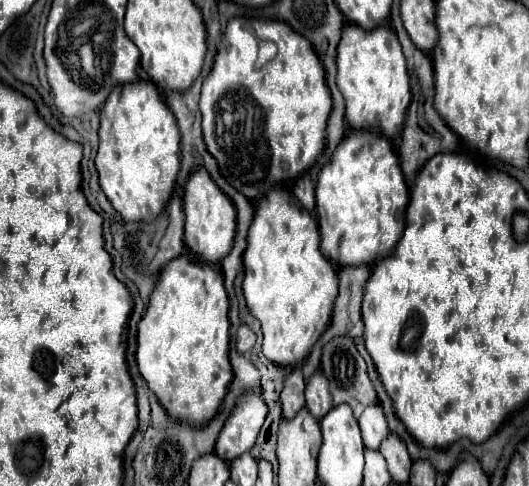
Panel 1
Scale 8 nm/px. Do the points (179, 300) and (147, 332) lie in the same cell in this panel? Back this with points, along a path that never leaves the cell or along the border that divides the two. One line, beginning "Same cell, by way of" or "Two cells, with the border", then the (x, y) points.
Same cell, by way of (171, 321)

